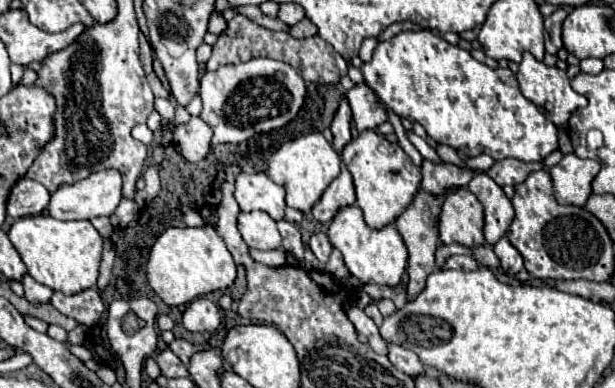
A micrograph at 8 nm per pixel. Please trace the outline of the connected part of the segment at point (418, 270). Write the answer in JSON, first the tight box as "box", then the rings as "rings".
{"box":[394,187,458,299],"rings":[[[450,187],[446,193],[442,195],[432,195],[426,193],[424,189],[418,189],[418,193],[414,195],[412,203],[402,211],[402,215],[394,221],[394,227],[398,229],[398,233],[402,235],[406,247],[408,247],[408,299],[414,299],[426,285],[426,277],[434,271],[434,251],[438,247],[438,217],[442,211],[442,203],[444,197],[452,191],[456,191],[458,187]]]}

